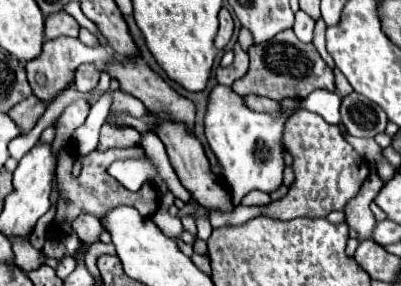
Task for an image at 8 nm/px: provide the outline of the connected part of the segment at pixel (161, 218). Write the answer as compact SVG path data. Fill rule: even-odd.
M158 209L156 216L155 213L151 216L151 220L169 238L177 237L184 231L181 220L178 217L171 216L166 210Z

